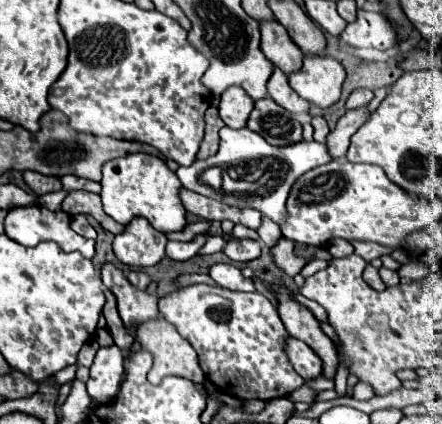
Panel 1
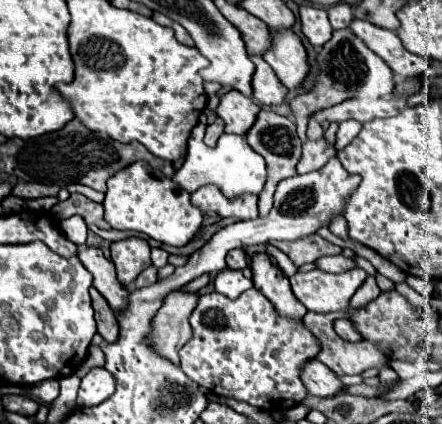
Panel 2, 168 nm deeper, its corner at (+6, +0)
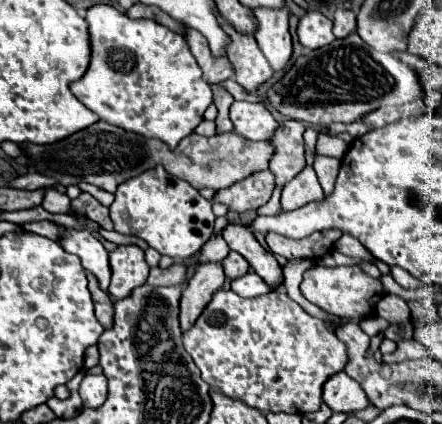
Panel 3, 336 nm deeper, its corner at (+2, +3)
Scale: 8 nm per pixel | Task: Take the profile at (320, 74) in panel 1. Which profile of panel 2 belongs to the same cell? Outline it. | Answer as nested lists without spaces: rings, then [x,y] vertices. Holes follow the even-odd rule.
[[[291,29],[271,31],[271,49],[263,53],[263,59],[287,89],[301,85],[309,71],[305,47]]]

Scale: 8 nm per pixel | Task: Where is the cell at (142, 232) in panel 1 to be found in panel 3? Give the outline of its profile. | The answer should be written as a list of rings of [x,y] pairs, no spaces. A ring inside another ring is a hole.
[[[135,244],[117,246],[109,254],[109,262],[113,272],[109,294],[115,296],[117,300],[129,296],[131,290],[145,284],[149,276],[149,264],[145,262],[145,252]]]

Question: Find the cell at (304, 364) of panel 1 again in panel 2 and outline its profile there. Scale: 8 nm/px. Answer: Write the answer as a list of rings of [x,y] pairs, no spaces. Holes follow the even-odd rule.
[[[317,359],[305,363],[301,379],[307,385],[309,393],[315,397],[335,397],[345,391],[345,385],[341,383],[341,379]]]

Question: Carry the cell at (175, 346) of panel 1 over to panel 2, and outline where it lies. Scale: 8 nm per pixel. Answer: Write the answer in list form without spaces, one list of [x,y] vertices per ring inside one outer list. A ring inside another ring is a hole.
[[[175,291],[165,301],[153,319],[149,343],[153,349],[179,365],[179,349],[191,339],[189,315],[197,305],[199,295],[189,291]]]

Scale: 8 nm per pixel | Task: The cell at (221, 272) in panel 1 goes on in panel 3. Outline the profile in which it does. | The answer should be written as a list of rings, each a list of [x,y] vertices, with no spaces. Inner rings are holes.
[[[249,270],[245,276],[231,282],[231,290],[245,296],[245,298],[253,298],[253,296],[261,296],[265,292],[271,292],[273,288],[269,284],[265,284],[253,270]]]

